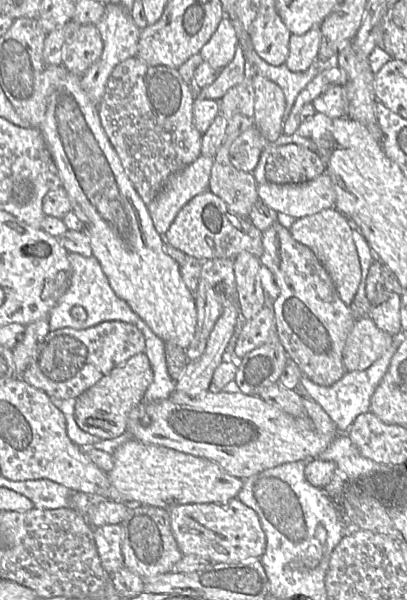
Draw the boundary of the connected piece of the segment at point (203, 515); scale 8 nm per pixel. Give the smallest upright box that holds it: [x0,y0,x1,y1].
[169,498,266,563]

